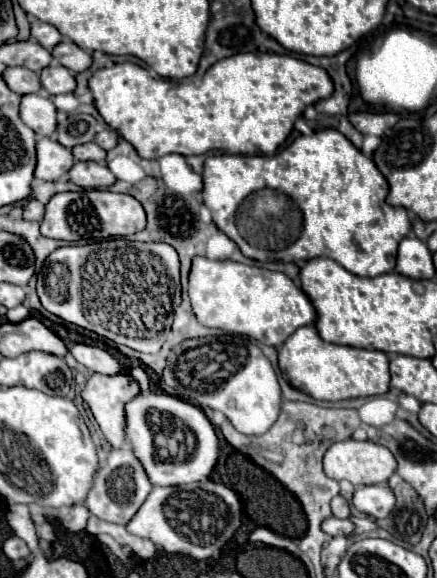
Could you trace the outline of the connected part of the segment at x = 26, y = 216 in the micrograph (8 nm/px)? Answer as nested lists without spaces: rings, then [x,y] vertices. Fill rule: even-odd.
[[[29,198],[23,206],[23,220],[41,220],[43,218],[43,204],[39,200]]]

